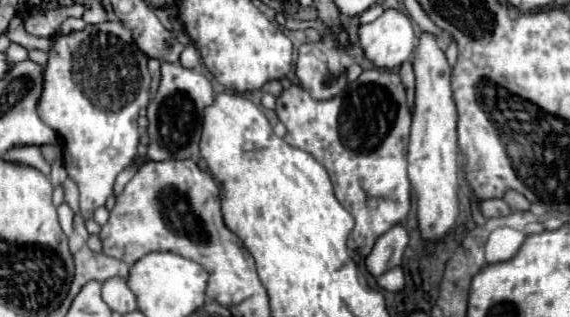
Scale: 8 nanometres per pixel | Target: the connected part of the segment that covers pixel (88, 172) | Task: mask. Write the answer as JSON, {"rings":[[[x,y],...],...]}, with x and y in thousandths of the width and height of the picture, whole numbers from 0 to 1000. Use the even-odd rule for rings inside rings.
{"rings":[[[182,66],[182,73],[172,73],[172,79],[151,79],[144,98],[130,98],[130,104],[119,104],[119,110],[91,110],[88,117],[88,155],[84,155],[84,199],[81,199],[81,211],[77,211],[77,237],[74,237],[74,249],[77,249],[77,274],[74,274],[74,300],[70,300],[70,319],[67,319],[67,363],[70,363],[70,375],[84,394],[84,401],[91,401],[95,413],[102,413],[102,426],[105,426],[105,438],[109,438],[109,483],[112,483],[112,527],[116,527],[116,546],[119,546],[119,558],[137,584],[137,603],[140,603],[140,678],[147,685],[147,691],[161,691],[161,678],[165,678],[165,666],[172,659],[172,653],[179,653],[182,640],[186,640],[186,628],[189,628],[189,615],[196,609],[196,584],[200,584],[200,565],[204,565],[204,552],[221,527],[221,521],[228,521],[228,508],[235,502],[235,489],[239,489],[239,470],[242,470],[242,394],[239,394],[239,375],[242,375],[242,350],[249,344],[249,338],[256,338],[256,325],[260,325],[260,312],[263,312],[263,230],[260,230],[260,211],[256,211],[256,174],[232,136],[232,104],[228,104],[228,91],[221,91],[211,66]],[[189,293],[221,293],[221,306],[218,306],[218,319],[214,319],[214,306],[211,300],[204,300],[204,312],[200,319],[193,319],[193,300]]]}

